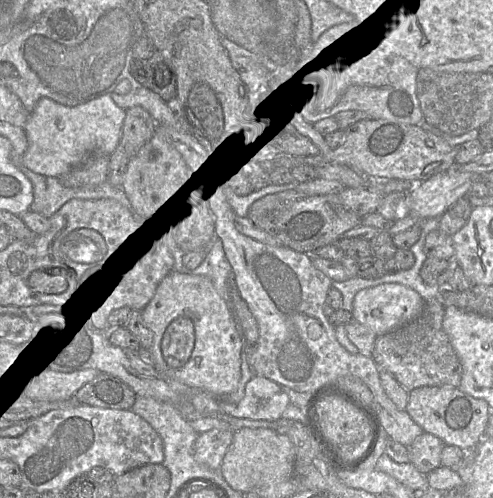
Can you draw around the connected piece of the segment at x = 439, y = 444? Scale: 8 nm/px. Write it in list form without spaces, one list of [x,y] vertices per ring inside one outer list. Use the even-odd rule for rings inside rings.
[[[423,432],[407,447],[409,463],[420,473],[427,475],[441,465],[441,452],[445,444],[438,437]]]

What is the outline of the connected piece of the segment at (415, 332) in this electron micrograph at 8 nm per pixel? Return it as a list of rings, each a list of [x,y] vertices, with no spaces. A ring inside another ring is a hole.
[[[438,295],[438,297],[436,299],[427,300],[425,302],[424,309],[423,309],[422,313],[417,318],[413,319],[412,321],[410,321],[406,324],[403,324],[402,326],[398,327],[397,329],[395,329],[391,332],[388,332],[386,334],[379,335],[376,337],[374,349],[371,354],[372,359],[375,361],[375,363],[377,364],[377,366],[379,367],[380,370],[384,370],[384,371],[390,373],[396,379],[396,381],[403,388],[405,388],[408,392],[415,388],[424,387],[424,386],[431,386],[431,387],[454,386],[454,387],[458,387],[460,384],[461,377],[462,377],[462,367],[461,367],[461,364],[460,364],[460,361],[458,359],[456,352],[450,343],[450,340],[449,340],[447,334],[443,330],[442,322],[443,322],[444,315],[445,315],[445,307],[439,301],[439,295]]]

